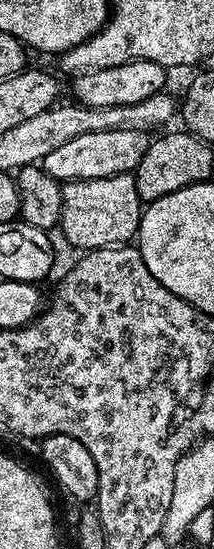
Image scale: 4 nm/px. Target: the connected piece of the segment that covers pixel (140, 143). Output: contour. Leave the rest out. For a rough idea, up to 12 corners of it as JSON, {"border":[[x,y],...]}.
{"border":[[143,129],[90,131],[50,151],[61,183],[132,173]]}

